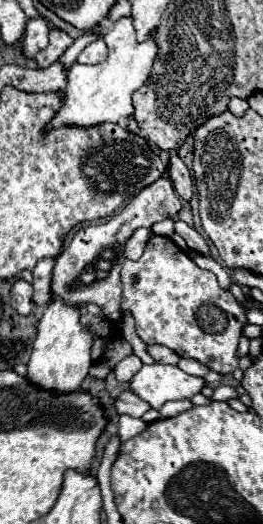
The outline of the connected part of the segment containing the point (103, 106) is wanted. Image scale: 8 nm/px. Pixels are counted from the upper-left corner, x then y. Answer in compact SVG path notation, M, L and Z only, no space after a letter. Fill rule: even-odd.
M120 17L114 27L104 35L108 45L108 59L96 65L80 65L74 63L68 69L68 87L64 89L64 105L58 109L56 117L52 119L50 127L64 127L64 125L80 125L92 127L98 123L120 123L134 113L132 107L132 93L140 89L152 71L152 63L158 53L156 45L156 29L150 37L138 43L134 33L132 17Z

